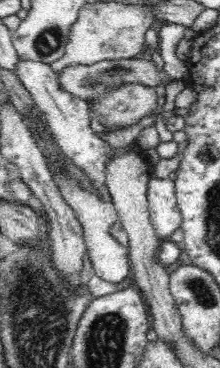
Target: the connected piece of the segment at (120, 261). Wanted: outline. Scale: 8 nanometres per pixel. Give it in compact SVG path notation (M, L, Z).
M61 150L54 152L53 155L49 155L49 152L43 152L43 154L48 162L49 170L51 170L51 177L57 183L63 200L75 211L75 217L81 223L86 252L91 260L95 274L105 280L105 282L110 282L115 285L120 284L126 278L130 278L128 250L113 237L110 231L111 226L118 221L118 214L114 204L100 199L97 194L87 191L84 186L80 185L80 180L76 176L70 176L64 170L63 164L65 164L67 158L65 158Z

